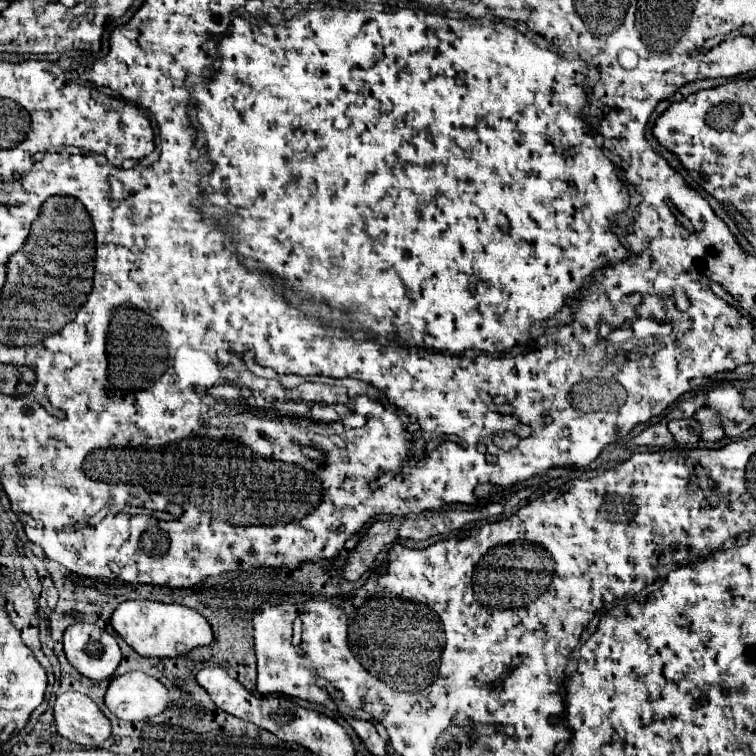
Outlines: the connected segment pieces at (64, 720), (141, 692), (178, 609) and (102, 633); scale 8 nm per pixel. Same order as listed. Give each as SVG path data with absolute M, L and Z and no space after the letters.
M64 692L54 702L56 732L84 748L100 746L112 732L110 720L100 708L80 692Z
M128 672L110 682L104 704L118 720L138 722L162 712L170 704L170 696L156 678L144 672Z
M128 600L114 610L110 624L128 646L146 658L176 658L188 654L192 648L208 646L214 642L214 634L206 618L192 608L178 604Z
M86 622L66 628L64 654L68 662L90 680L110 678L122 660L116 638L104 628Z

